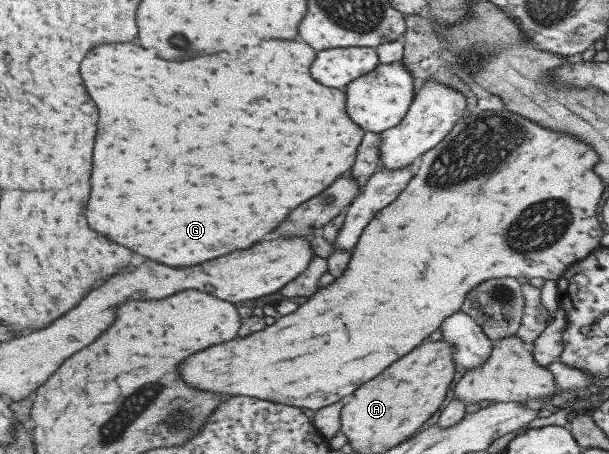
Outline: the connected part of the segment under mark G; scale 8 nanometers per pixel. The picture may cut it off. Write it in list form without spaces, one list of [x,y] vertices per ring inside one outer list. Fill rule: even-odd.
[[[280,39],[262,41],[258,47],[252,47],[246,53],[242,51],[220,53],[220,55],[208,55],[180,63],[158,59],[144,47],[132,43],[112,43],[112,45],[96,47],[94,53],[86,57],[86,63],[82,63],[82,77],[86,79],[86,89],[90,91],[90,97],[100,107],[100,129],[98,129],[98,143],[94,151],[94,187],[88,205],[90,227],[94,227],[94,231],[102,235],[108,235],[116,243],[122,243],[124,247],[142,253],[148,259],[172,267],[200,265],[204,261],[228,255],[238,249],[250,249],[254,243],[262,241],[264,235],[280,227],[296,207],[320,195],[340,175],[352,170],[357,161],[358,147],[365,138],[366,131],[358,123],[354,123],[348,115],[346,93],[334,87],[326,87],[312,79],[310,67],[314,61],[316,61],[316,51],[308,43],[280,41]],[[252,67],[258,67],[258,73],[252,73]],[[238,131],[252,131],[252,133],[246,133],[246,137],[240,139]]]

